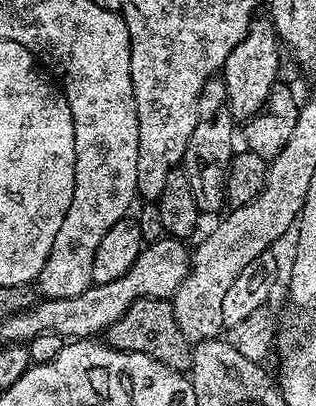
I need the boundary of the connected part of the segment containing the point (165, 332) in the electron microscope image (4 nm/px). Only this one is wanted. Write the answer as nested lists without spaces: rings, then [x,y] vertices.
[[[137,299],[107,331],[104,332],[107,347],[128,353],[144,353],[160,361],[168,369],[179,373],[189,372],[192,344],[180,333],[176,325],[176,313],[170,299]]]

